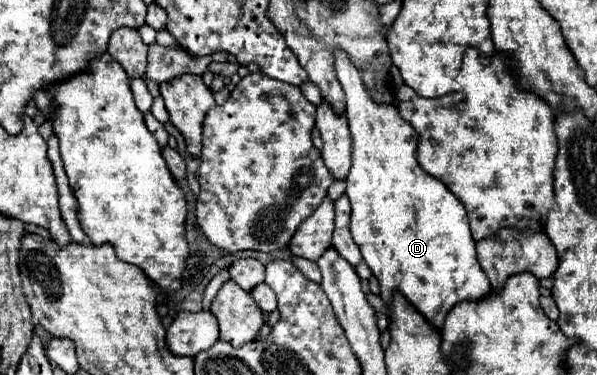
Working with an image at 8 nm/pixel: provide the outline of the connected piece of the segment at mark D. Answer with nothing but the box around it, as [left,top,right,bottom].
[335,49,491,329]

